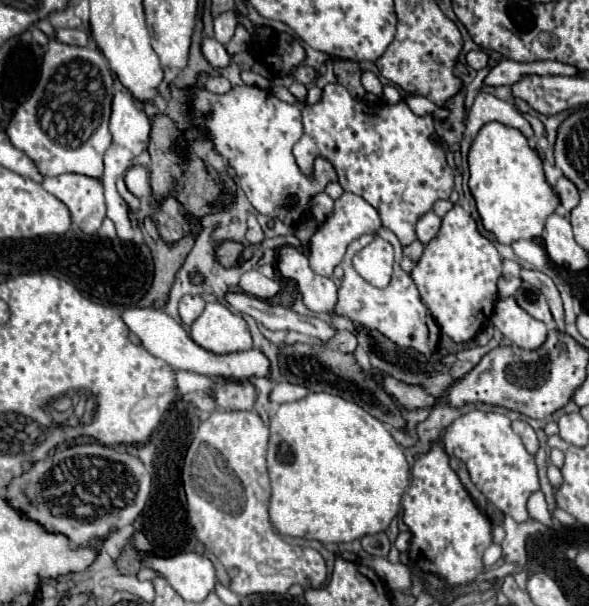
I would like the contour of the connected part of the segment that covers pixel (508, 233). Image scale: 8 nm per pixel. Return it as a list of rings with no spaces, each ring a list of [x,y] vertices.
[[[499,122],[485,124],[469,150],[469,172],[469,188],[485,230],[493,232],[501,244],[541,236],[547,216],[559,206],[559,196],[545,178],[543,158],[519,130]]]

